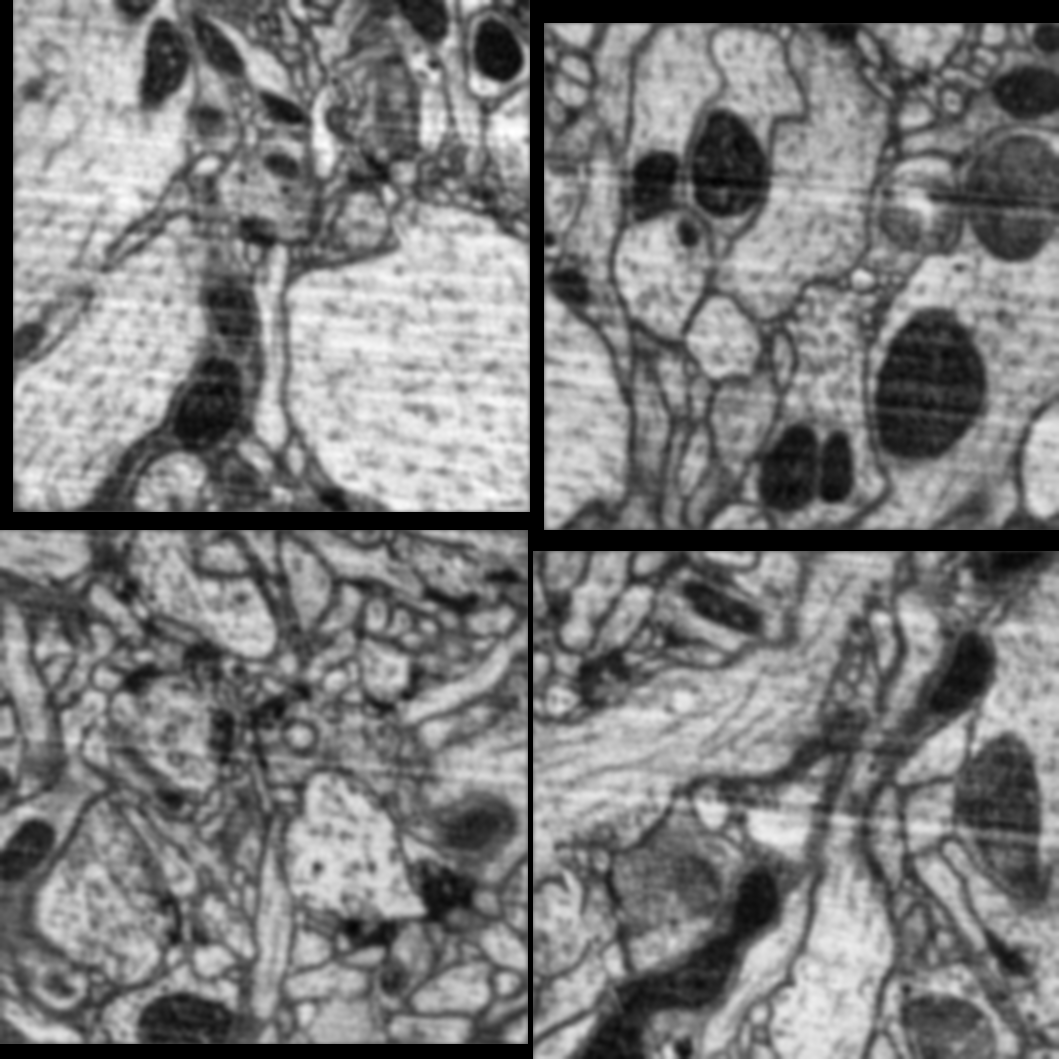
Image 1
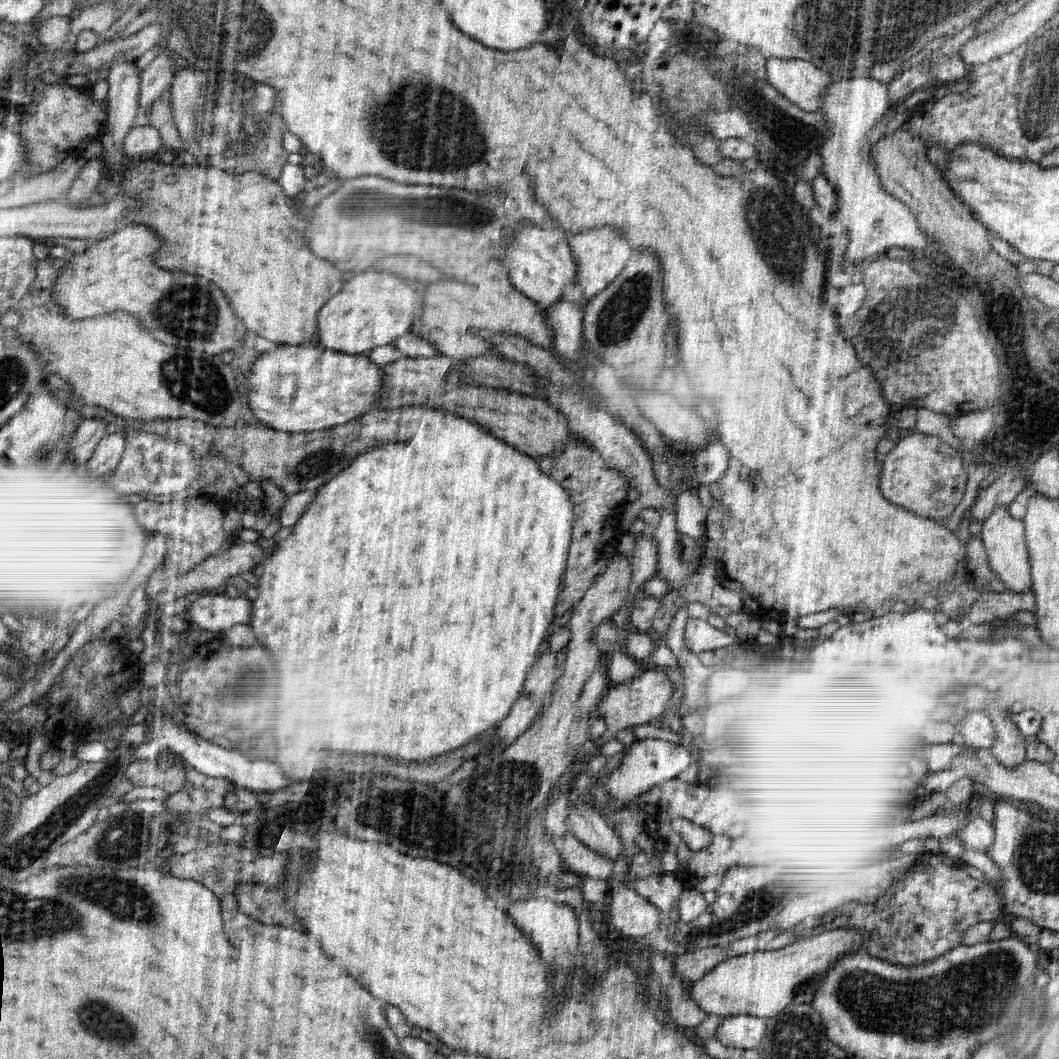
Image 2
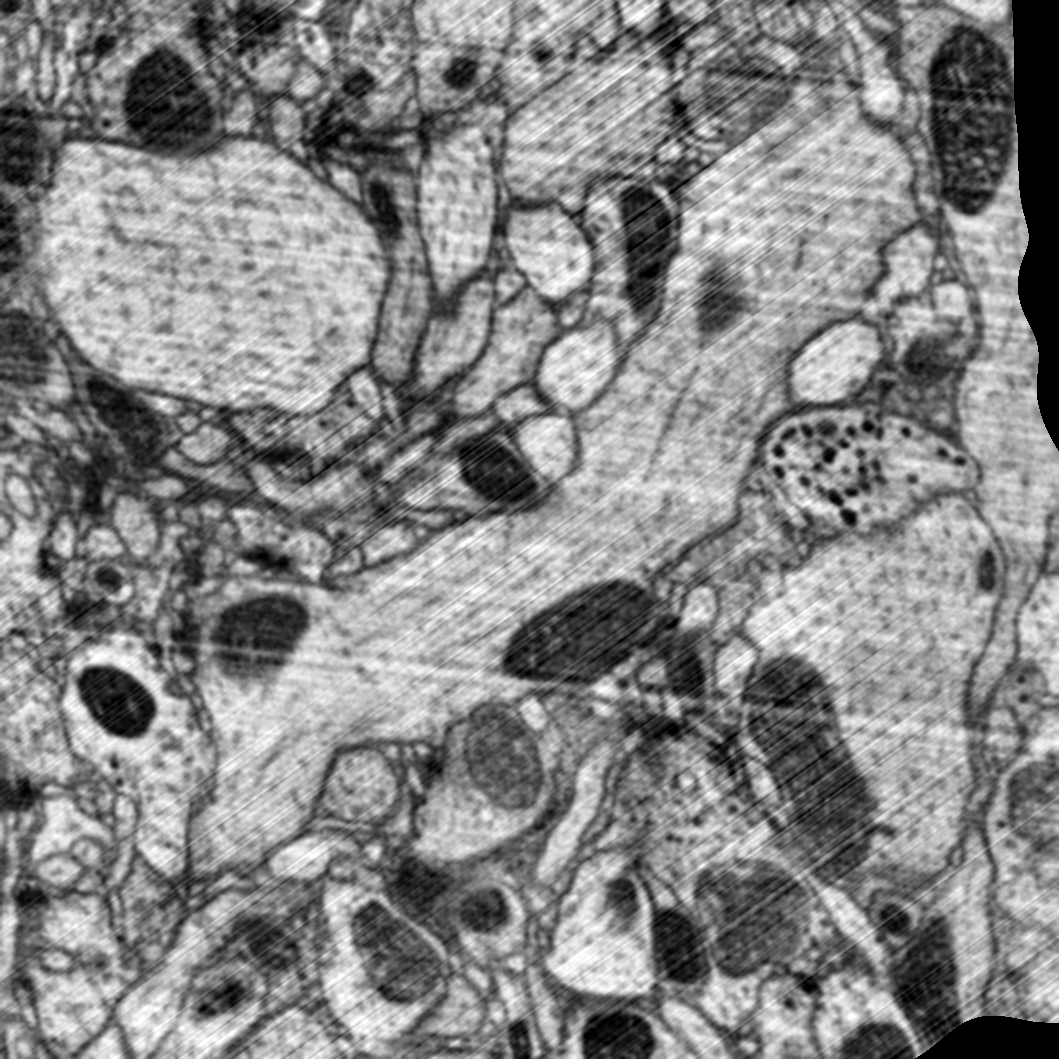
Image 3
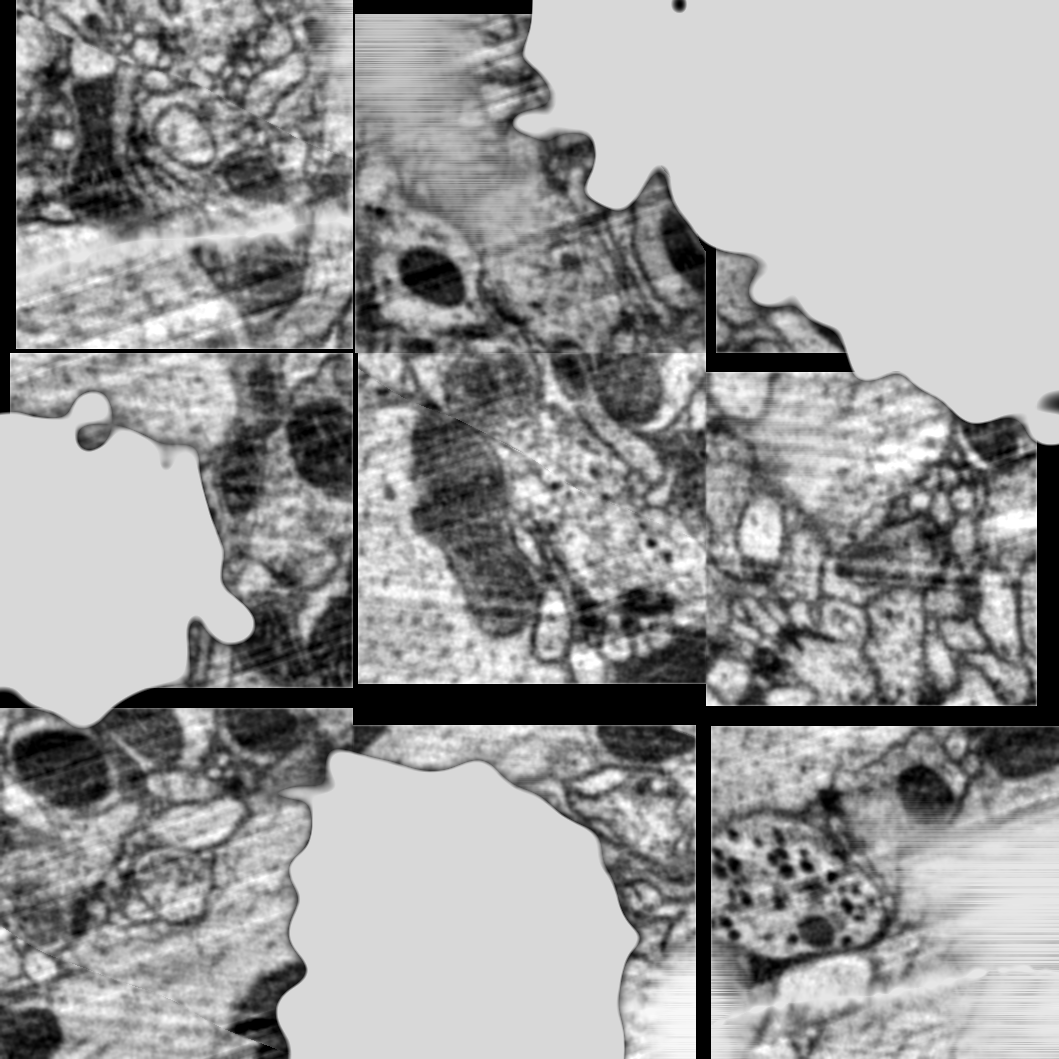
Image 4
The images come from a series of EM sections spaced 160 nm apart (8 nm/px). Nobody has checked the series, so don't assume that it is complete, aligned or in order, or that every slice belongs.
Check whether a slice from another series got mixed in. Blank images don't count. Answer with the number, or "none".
none

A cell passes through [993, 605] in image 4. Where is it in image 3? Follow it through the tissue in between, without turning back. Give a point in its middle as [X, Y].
[641, 4]

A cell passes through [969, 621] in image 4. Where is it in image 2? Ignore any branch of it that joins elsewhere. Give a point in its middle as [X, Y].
[145, 142]

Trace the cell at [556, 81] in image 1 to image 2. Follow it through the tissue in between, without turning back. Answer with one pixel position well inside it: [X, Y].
[105, 459]

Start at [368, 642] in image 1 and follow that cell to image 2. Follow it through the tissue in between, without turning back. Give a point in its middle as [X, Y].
[700, 636]

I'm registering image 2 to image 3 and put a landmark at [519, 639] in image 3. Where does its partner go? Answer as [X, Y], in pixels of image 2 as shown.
[789, 306]

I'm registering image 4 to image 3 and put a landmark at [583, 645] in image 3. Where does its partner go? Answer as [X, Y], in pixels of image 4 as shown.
[702, 668]

